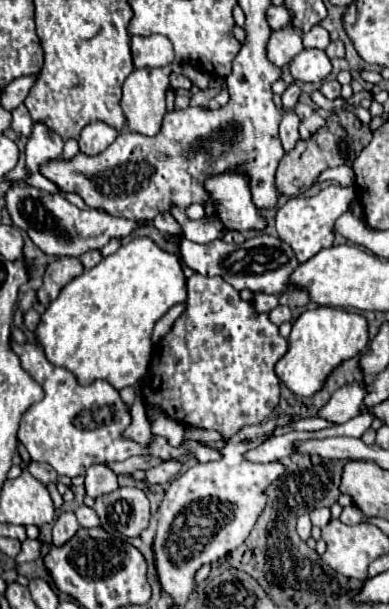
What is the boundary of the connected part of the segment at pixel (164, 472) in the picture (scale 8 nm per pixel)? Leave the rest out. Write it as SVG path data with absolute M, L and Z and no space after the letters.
M164 462L161 466L146 471L146 481L150 484L164 484L177 477L181 468L182 464L179 462Z

